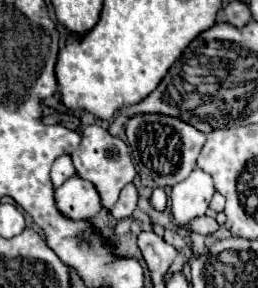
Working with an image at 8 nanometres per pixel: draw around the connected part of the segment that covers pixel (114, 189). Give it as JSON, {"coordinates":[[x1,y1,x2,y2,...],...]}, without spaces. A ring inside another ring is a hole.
{"coordinates":[[86,126,82,130,82,142,72,152,72,162,74,162,76,174,82,176,84,180,90,180,98,188,98,194,102,198,102,206,104,208,112,208,116,204,116,200,118,200,120,190,126,184,130,184,134,180,134,176,136,176,136,168,132,164,128,146,120,138,110,136,100,126]]}

